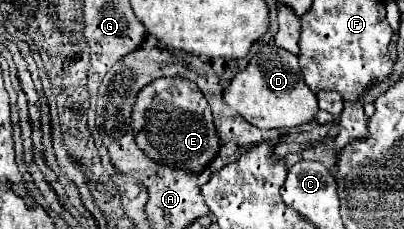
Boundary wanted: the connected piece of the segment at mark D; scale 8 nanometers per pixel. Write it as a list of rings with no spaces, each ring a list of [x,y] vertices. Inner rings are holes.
[[[275,44],[263,46],[257,54],[253,54],[249,66],[241,70],[223,92],[223,100],[247,122],[263,130],[309,124],[311,120],[315,120],[315,114],[319,110],[317,96],[307,88],[307,84],[303,84],[297,56]]]

